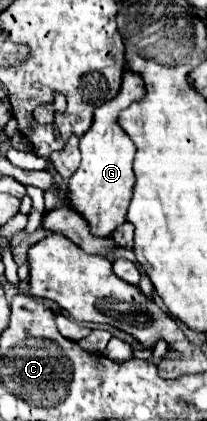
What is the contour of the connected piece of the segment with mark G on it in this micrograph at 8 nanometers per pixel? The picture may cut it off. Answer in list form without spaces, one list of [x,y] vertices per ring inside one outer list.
[[[126,70],[116,98],[96,108],[90,130],[80,138],[82,164],[70,178],[68,200],[70,206],[88,220],[94,236],[108,236],[126,220],[126,208],[134,188],[134,142],[128,138],[128,134],[124,134],[122,126],[118,124],[118,116],[120,110],[126,110],[132,102],[140,102],[140,98],[144,98],[144,84],[140,78],[136,78],[136,74],[128,74]]]

